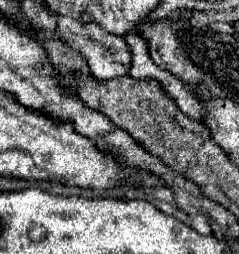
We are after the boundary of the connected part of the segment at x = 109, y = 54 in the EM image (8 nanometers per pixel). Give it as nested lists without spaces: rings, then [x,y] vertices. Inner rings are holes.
[[[58,17],[58,33],[66,39],[66,43],[72,49],[76,49],[86,59],[86,63],[88,63],[88,67],[90,67],[90,71],[96,79],[110,81],[110,79],[128,75],[128,71],[130,71],[130,51],[128,51],[122,37],[108,33],[98,23],[82,25],[78,19],[70,19],[70,17]]]

